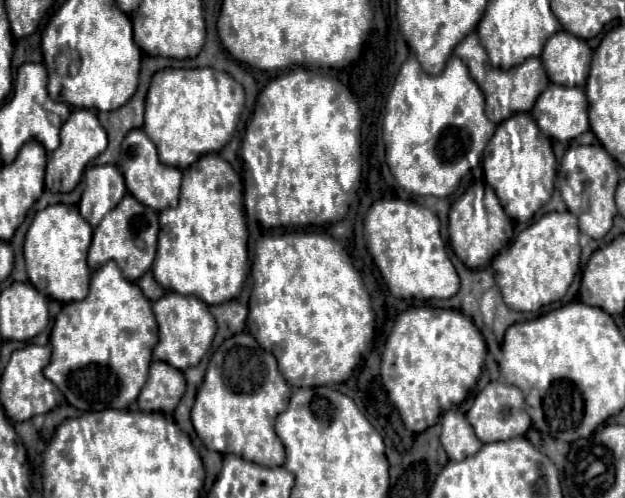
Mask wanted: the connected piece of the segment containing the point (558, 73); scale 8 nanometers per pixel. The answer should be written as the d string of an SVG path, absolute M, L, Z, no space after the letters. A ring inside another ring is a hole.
M559 31L549 37L541 53L541 61L551 83L583 87L589 73L591 47L583 39L567 31Z

